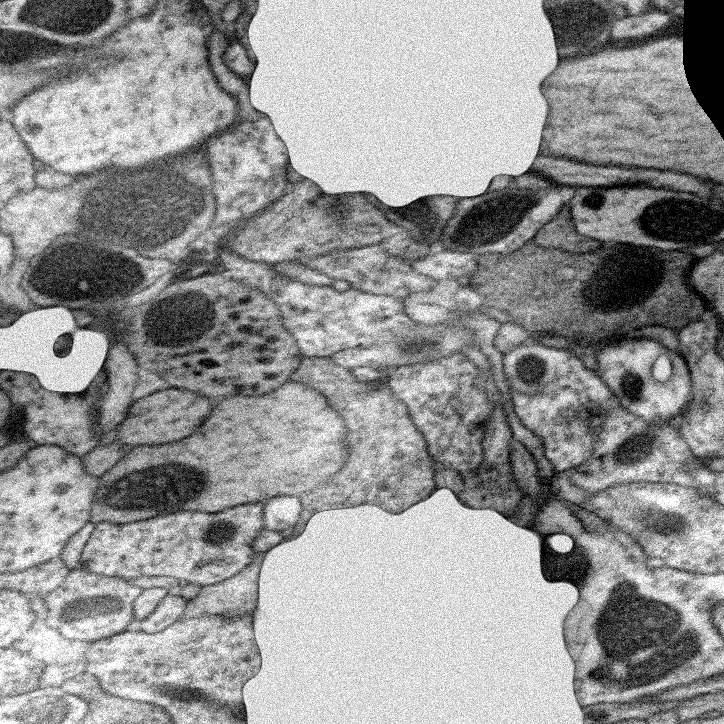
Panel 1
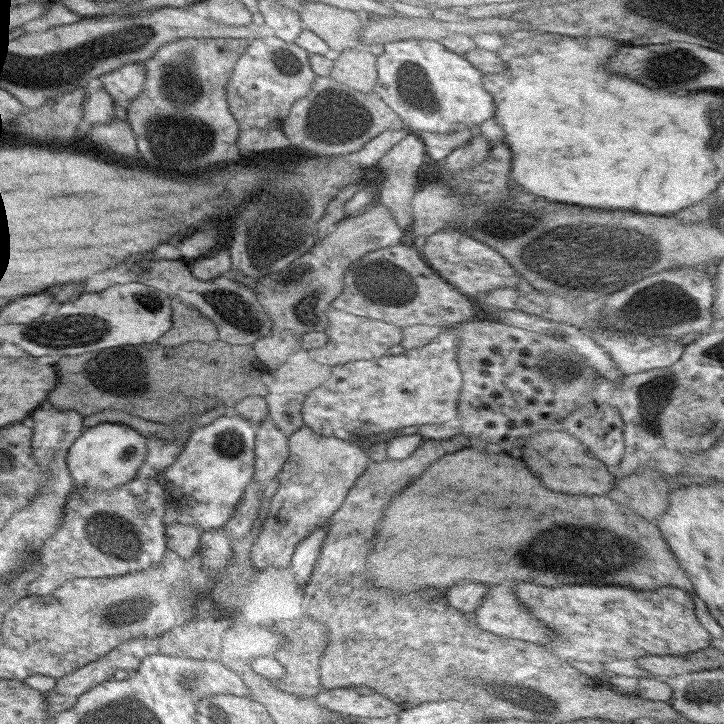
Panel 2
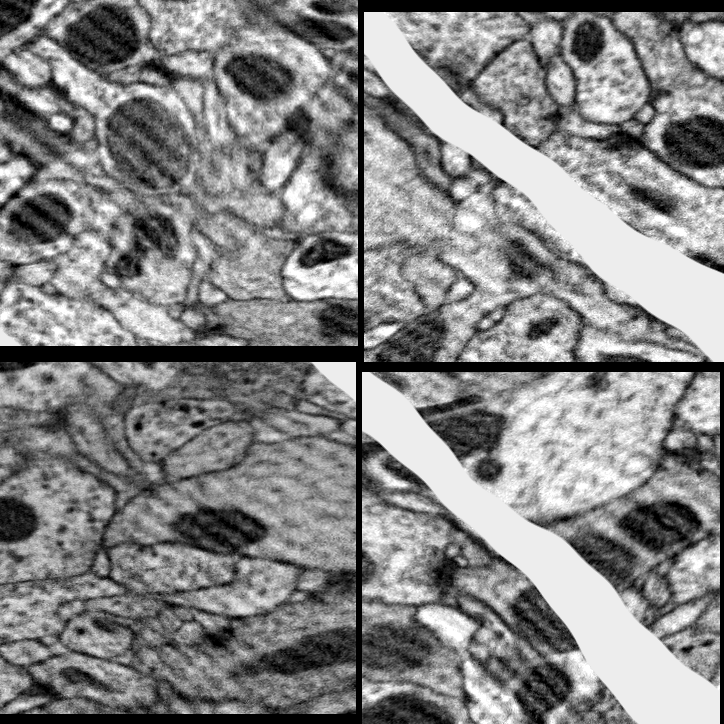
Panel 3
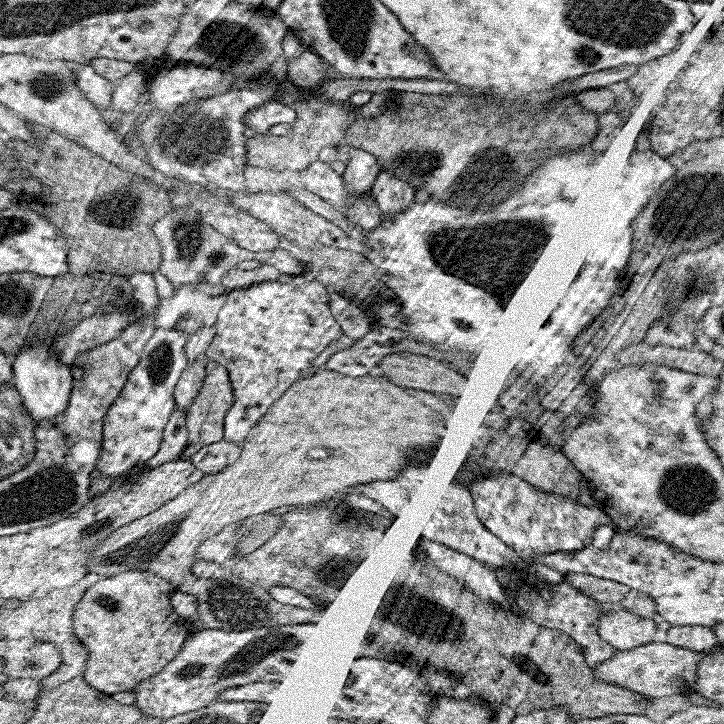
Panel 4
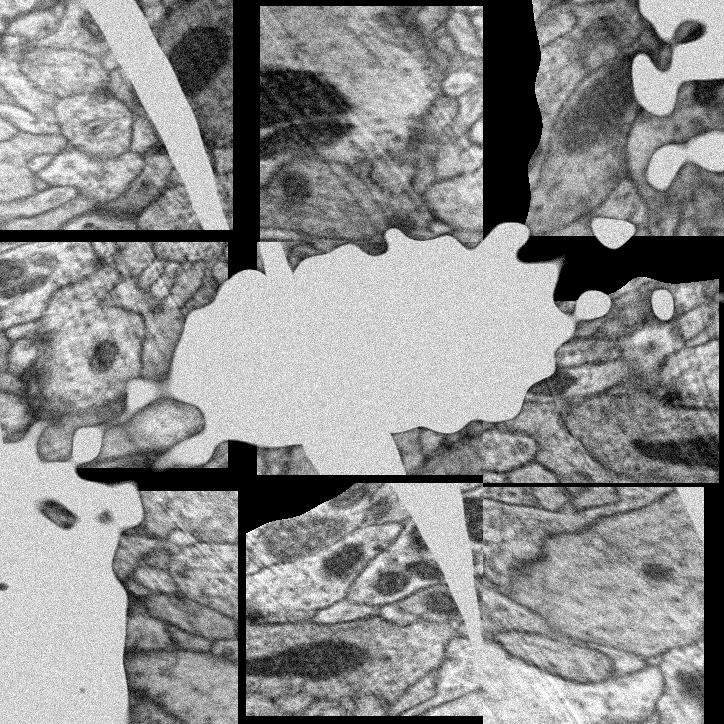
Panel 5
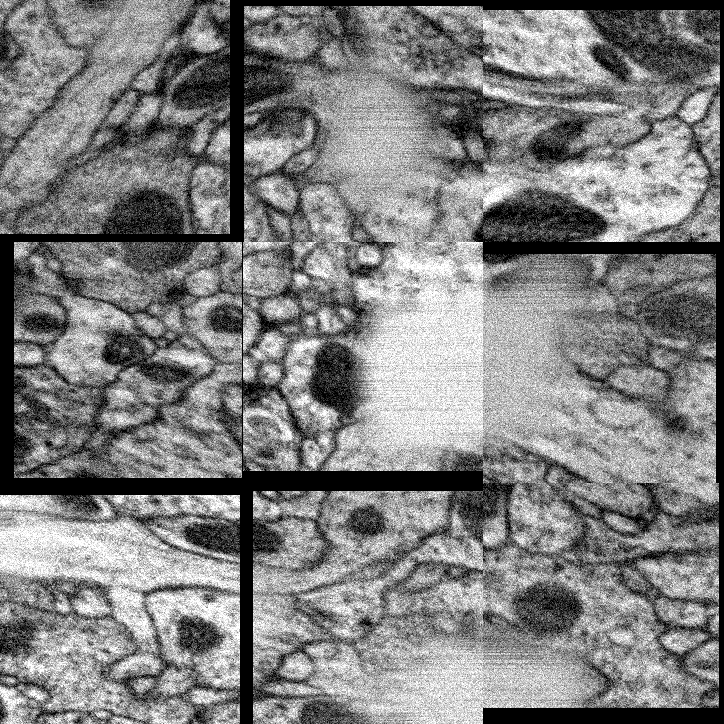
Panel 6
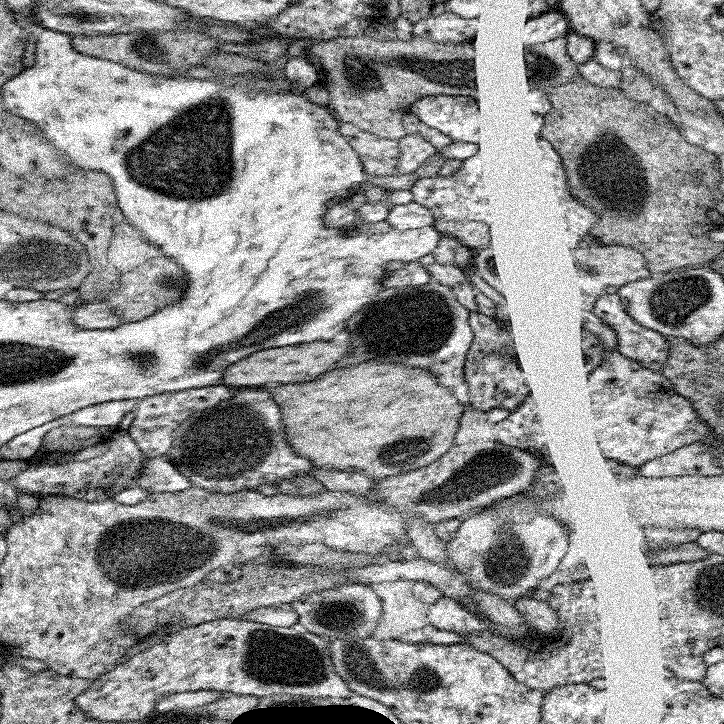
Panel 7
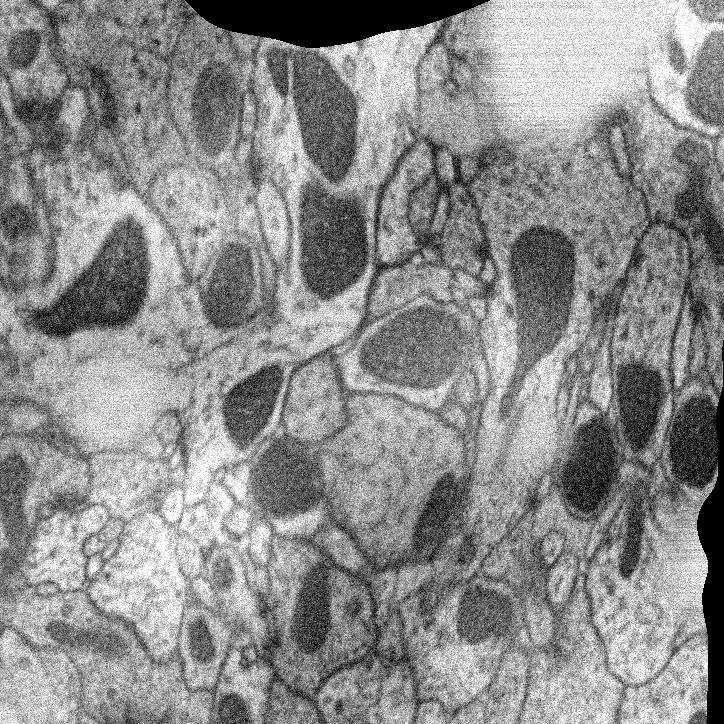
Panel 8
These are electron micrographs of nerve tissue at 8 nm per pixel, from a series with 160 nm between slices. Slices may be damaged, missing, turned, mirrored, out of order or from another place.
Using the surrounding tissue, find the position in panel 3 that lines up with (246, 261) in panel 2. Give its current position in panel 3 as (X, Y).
(187, 200)

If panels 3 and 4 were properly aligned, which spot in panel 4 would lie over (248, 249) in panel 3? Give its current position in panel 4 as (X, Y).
(101, 217)

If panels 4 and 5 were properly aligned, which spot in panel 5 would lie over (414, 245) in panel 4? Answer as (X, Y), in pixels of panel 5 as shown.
(356, 97)

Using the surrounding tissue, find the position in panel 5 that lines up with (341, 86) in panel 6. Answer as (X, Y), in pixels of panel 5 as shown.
(32, 213)

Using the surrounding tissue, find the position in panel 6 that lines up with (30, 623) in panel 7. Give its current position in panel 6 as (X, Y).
(643, 675)

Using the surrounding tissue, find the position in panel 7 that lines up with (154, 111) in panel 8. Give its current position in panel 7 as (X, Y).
(43, 190)

